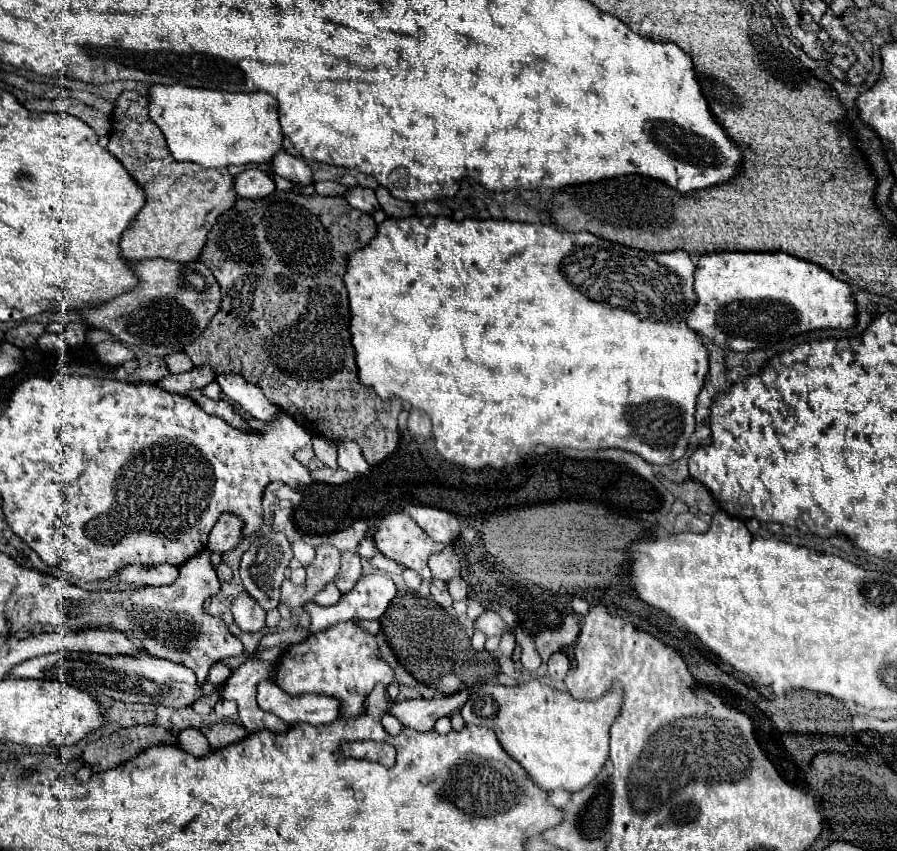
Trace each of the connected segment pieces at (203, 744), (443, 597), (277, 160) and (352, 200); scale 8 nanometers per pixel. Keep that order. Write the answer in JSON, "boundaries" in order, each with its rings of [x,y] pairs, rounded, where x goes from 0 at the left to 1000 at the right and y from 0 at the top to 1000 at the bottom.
{"boundaries":[[[[205,857],[198,866],[198,875],[205,882],[214,885],[216,890],[227,890],[227,887],[234,887],[234,882],[236,882],[232,868],[221,857]]],[[[482,680],[479,697],[482,697],[484,706],[486,706],[488,711],[493,711],[495,716],[502,716],[502,713],[504,713],[504,702],[502,702],[502,697],[499,697],[497,685],[491,685],[488,680]]],[[[312,177],[303,187],[303,199],[308,206],[323,210],[328,215],[334,215],[334,217],[348,217],[350,215],[348,199],[337,184],[326,184],[326,182]]],[[[390,220],[388,227],[384,229],[384,234],[386,234],[392,243],[397,243],[397,246],[401,246],[401,248],[408,248],[408,250],[417,250],[417,248],[424,246],[424,241],[421,241],[419,229],[417,229],[415,222]]]]}

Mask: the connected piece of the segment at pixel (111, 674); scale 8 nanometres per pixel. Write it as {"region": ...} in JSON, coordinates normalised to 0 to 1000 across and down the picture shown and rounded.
{"region":[[[67,763],[62,767],[29,774],[27,779],[20,779],[18,784],[13,784],[9,793],[18,798],[58,798],[58,800],[82,805],[91,812],[98,812],[100,817],[120,817],[125,821],[136,821],[145,826],[169,826],[169,828],[183,828],[192,833],[214,831],[216,824],[245,812],[245,807],[232,803],[232,798],[225,805],[221,805],[219,793],[210,784],[203,784],[187,774],[169,772],[161,765],[147,772],[147,770],[85,767],[85,765]]]}

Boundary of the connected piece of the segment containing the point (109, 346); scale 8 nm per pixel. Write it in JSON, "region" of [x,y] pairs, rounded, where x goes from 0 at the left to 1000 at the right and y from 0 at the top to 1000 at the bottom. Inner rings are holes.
{"region":[[[114,401],[114,403],[109,403],[107,408],[105,408],[105,412],[107,412],[107,420],[114,424],[114,427],[118,427],[118,429],[136,429],[138,424],[143,424],[143,422],[149,422],[149,412],[147,410],[143,410],[143,408],[138,408],[136,403],[132,403],[132,401]]]}

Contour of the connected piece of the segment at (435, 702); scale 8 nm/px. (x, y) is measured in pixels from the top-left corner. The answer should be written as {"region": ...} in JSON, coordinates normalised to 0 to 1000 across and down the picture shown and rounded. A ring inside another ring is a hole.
{"region":[[[515,810],[508,817],[491,819],[491,821],[455,821],[448,826],[439,826],[435,838],[441,840],[448,852],[464,859],[482,859],[486,845],[502,840],[513,833],[522,824],[522,812]]]}

